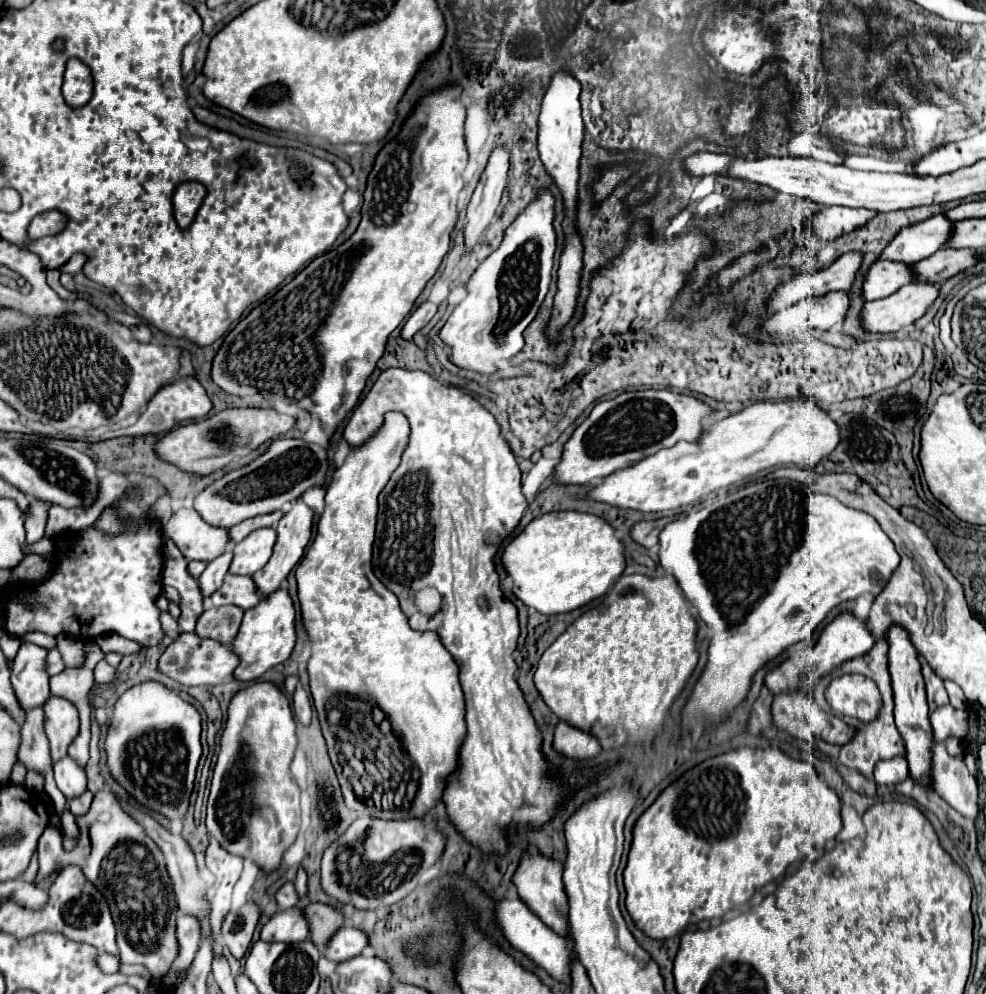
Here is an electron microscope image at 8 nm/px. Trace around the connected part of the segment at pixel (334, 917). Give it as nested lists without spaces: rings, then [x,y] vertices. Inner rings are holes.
[[[328,904],[302,906],[302,914],[308,920],[310,940],[322,950],[330,936],[344,924],[344,916]]]

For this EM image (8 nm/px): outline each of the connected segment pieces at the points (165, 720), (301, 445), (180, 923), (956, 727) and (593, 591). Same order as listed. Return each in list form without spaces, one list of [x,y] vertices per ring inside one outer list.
[[[160,682],[136,684],[114,706],[106,736],[106,754],[112,776],[130,796],[170,820],[182,820],[202,754],[200,714],[178,692]]]
[[[298,438],[274,440],[262,456],[242,468],[226,472],[220,480],[212,482],[200,494],[196,494],[194,510],[210,526],[232,528],[246,518],[280,510],[284,504],[302,496],[310,486],[322,484],[326,470],[326,452],[318,444],[308,444]]]
[[[180,914],[176,920],[176,938],[178,938],[178,958],[174,960],[174,970],[184,970],[194,960],[194,954],[200,944],[200,926],[194,918]]]
[[[950,704],[934,710],[930,714],[930,722],[934,728],[934,740],[936,742],[944,742],[948,736],[964,738],[968,732],[968,714],[964,718],[964,710],[956,710]]]
[[[556,510],[534,518],[520,534],[510,538],[502,552],[502,566],[512,578],[514,596],[528,608],[550,616],[576,610],[590,600],[604,596],[610,584],[624,572],[624,546],[614,536],[614,530],[606,520],[584,512]]]

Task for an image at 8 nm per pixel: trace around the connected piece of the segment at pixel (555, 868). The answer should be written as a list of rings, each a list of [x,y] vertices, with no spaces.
[[[526,854],[520,862],[520,868],[514,874],[514,884],[518,888],[518,896],[524,900],[524,904],[544,922],[548,924],[556,934],[562,938],[568,938],[568,898],[562,884],[562,866],[560,862],[554,862],[550,858],[544,858],[540,854]]]

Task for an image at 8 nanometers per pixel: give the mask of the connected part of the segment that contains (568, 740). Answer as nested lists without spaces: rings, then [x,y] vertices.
[[[558,722],[558,726],[556,726],[554,748],[560,754],[564,754],[568,758],[576,758],[576,760],[594,758],[602,752],[600,742],[592,734],[586,734],[566,722]]]

